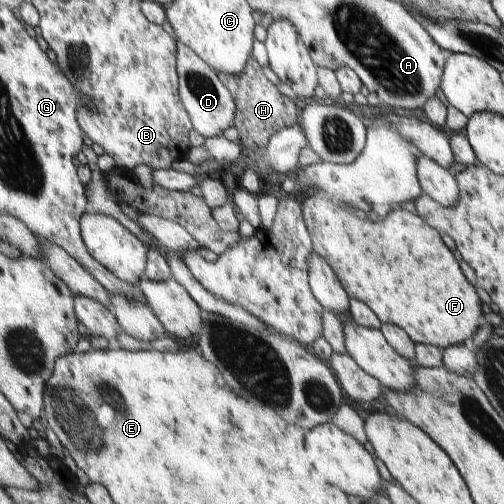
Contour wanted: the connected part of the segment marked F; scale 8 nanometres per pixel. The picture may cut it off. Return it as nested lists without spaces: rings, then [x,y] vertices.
[[[322,192],[305,196],[302,209],[314,250],[329,262],[349,296],[372,308],[381,319],[381,324],[398,326],[414,343],[433,345],[441,350],[451,345],[461,345],[473,336],[481,318],[479,296],[459,270],[453,254],[441,242],[439,232],[419,215],[395,207],[381,220],[381,224],[371,224],[371,221],[361,220],[356,210],[348,210],[347,206]]]

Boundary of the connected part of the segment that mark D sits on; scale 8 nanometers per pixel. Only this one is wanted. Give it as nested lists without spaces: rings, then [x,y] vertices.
[[[177,41],[177,70],[180,78],[180,96],[193,122],[194,129],[205,138],[223,134],[229,126],[235,126],[238,105],[236,97],[220,78],[220,73],[209,66],[187,44]]]

